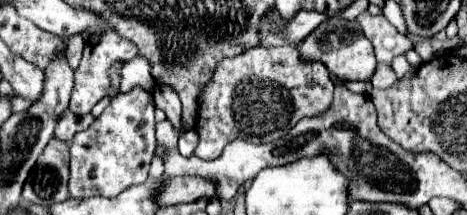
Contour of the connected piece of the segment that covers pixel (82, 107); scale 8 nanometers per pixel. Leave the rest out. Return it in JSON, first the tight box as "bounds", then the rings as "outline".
{"bounds":[70,31,138,115],"outline":[[[108,31],[108,33],[94,33],[90,35],[90,39],[86,41],[84,53],[82,53],[82,61],[80,67],[74,71],[74,89],[72,89],[72,97],[70,97],[70,111],[76,115],[86,115],[90,113],[90,109],[108,95],[110,89],[110,67],[116,61],[130,61],[134,55],[138,53],[138,47],[124,39],[122,35]]]}

